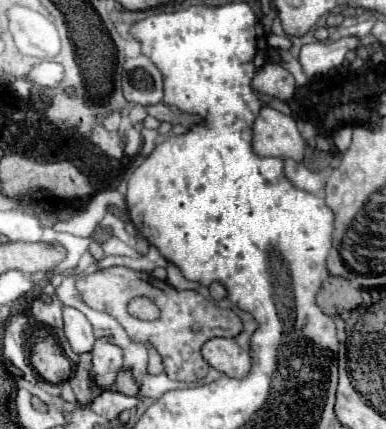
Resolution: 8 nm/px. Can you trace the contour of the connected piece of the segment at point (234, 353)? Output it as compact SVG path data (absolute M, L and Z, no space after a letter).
M213 338L201 348L203 358L215 370L231 376L243 378L251 370L251 356L233 338Z

